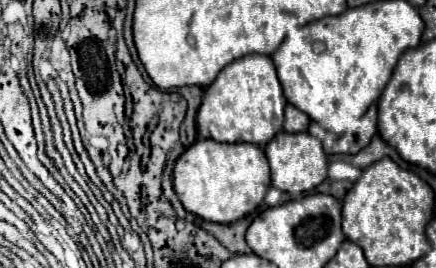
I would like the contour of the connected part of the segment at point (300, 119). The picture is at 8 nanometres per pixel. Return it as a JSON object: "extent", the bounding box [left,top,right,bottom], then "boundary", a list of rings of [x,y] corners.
{"extent":[283,104,309,132],"boundary":[[[287,104],[283,130],[285,130],[285,132],[305,132],[307,126],[309,126],[309,116],[307,116],[305,112],[301,112],[299,108]]]}

